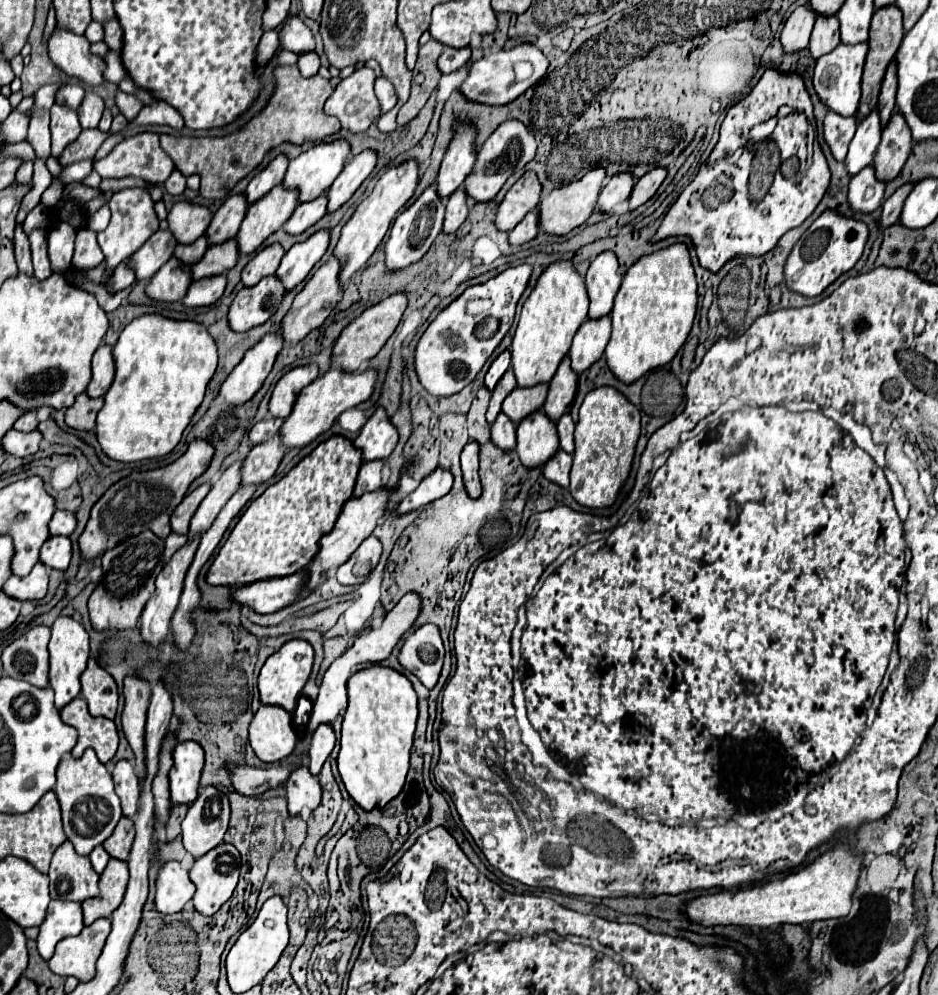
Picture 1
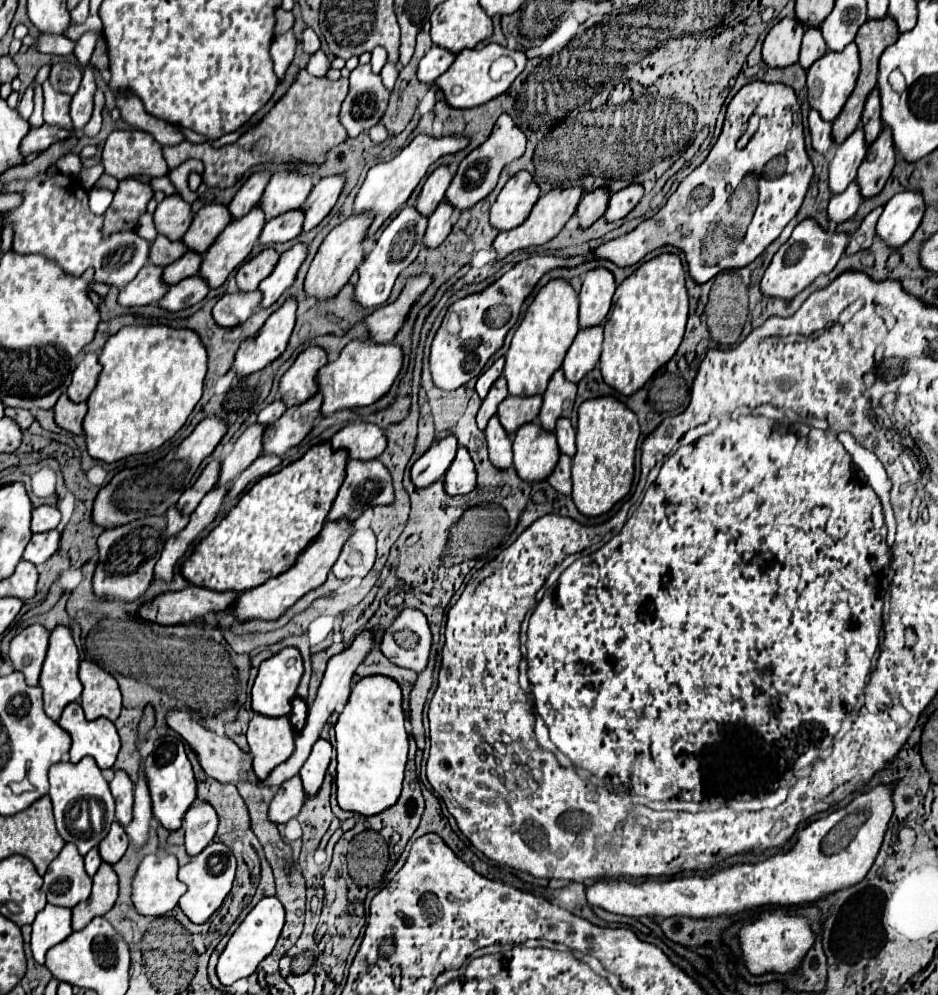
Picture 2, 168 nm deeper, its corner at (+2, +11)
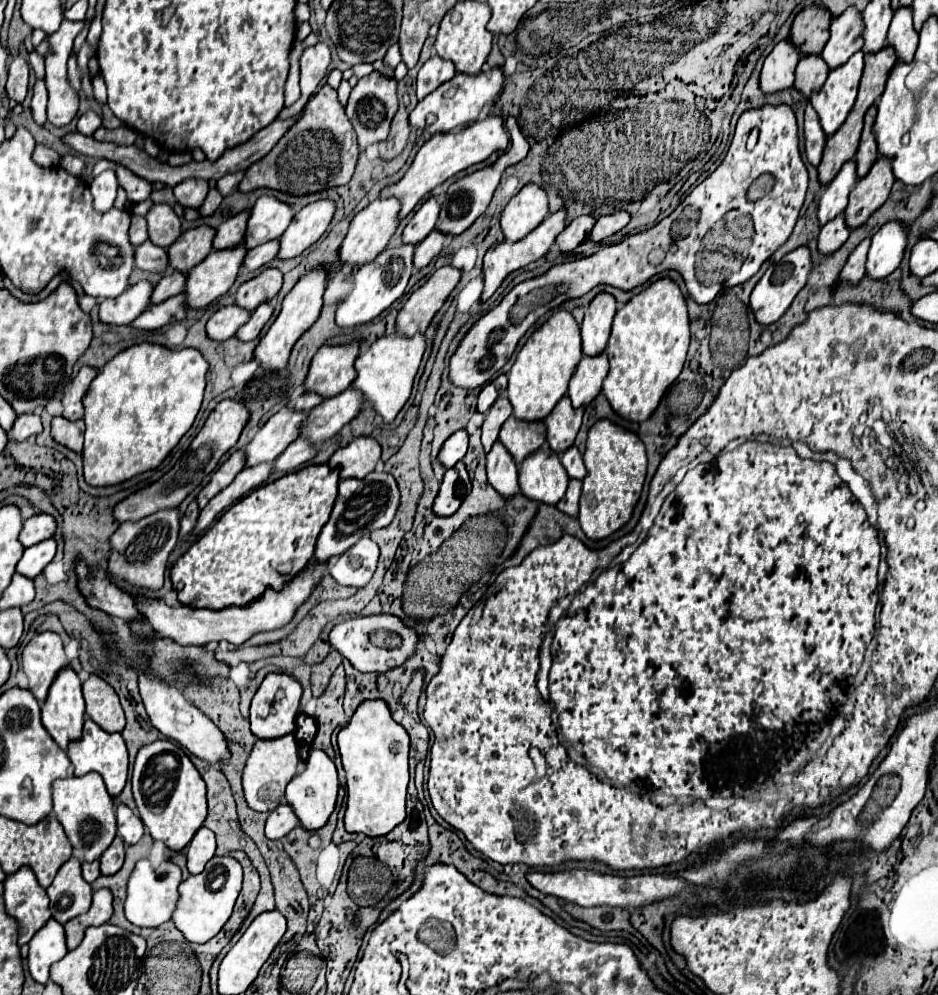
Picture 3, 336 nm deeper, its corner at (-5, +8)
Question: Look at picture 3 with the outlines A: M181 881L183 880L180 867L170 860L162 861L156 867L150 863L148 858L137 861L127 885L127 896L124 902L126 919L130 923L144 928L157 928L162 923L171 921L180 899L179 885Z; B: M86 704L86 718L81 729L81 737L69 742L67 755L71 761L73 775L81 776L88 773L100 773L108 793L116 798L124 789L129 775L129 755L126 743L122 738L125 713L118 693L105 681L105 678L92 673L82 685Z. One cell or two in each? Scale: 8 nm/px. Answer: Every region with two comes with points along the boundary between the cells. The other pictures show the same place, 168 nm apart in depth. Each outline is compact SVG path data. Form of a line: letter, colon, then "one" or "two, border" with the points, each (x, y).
A: one
B: two, border (86, 717), (91, 718), (105, 730), (119, 732)

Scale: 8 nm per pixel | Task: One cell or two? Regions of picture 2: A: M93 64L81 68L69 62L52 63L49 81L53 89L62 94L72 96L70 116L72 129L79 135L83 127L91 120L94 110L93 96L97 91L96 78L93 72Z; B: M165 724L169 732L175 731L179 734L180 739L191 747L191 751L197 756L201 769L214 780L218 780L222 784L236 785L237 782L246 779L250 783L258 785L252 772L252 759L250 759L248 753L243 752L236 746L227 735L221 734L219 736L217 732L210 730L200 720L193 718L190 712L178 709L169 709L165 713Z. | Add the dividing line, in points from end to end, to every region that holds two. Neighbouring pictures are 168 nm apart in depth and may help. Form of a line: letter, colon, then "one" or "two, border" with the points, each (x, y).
A: two, border (81, 68), (81, 80), (78, 90), (72, 97)
B: one

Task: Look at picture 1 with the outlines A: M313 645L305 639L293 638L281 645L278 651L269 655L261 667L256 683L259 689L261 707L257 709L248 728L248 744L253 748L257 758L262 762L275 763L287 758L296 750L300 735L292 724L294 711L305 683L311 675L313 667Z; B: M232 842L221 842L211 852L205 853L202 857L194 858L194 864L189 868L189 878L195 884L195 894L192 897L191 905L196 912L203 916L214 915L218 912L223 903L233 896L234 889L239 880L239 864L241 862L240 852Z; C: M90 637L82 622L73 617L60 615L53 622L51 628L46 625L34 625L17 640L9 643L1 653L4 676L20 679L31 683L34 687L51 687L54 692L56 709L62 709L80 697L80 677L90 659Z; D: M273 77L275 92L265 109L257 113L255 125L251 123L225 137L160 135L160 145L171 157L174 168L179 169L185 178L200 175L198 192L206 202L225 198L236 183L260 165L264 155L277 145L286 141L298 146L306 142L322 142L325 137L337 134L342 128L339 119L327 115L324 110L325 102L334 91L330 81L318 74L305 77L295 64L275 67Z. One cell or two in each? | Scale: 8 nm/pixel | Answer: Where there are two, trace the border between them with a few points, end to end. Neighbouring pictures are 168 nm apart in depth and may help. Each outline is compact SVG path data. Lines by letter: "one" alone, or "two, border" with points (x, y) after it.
A: two, border (262, 704), (278, 704), (283, 709), (291, 712)
B: one
C: two, border (50, 628), (47, 644), (49, 653), (48, 685)
D: one

